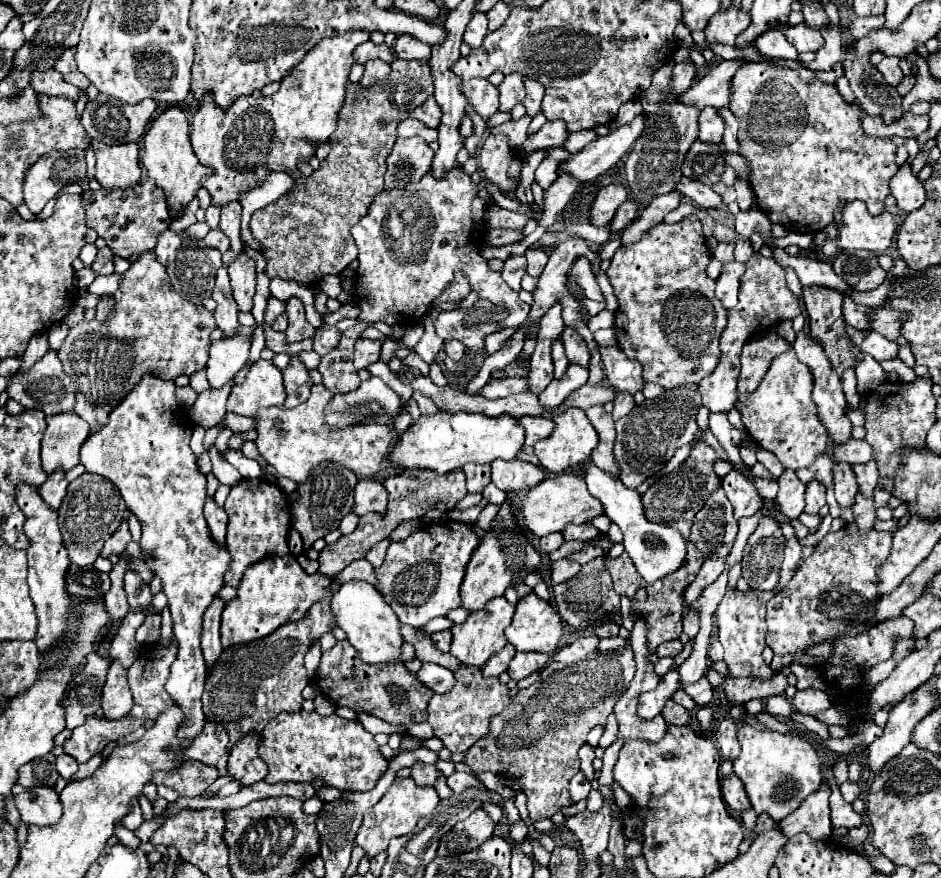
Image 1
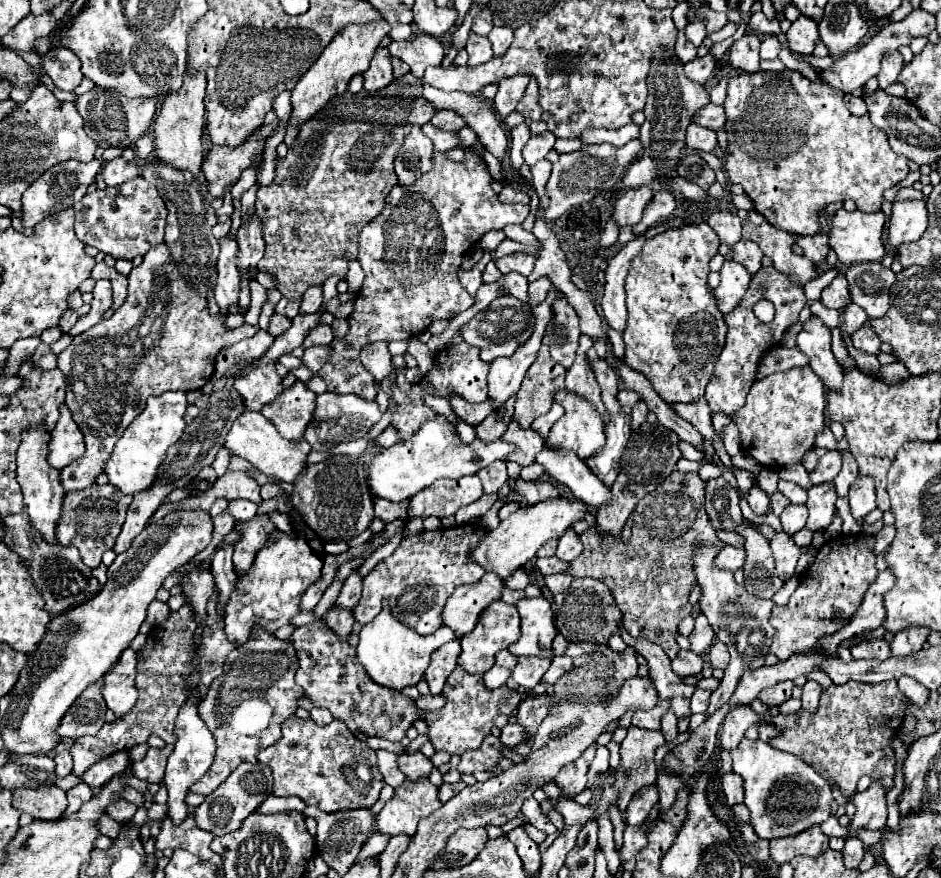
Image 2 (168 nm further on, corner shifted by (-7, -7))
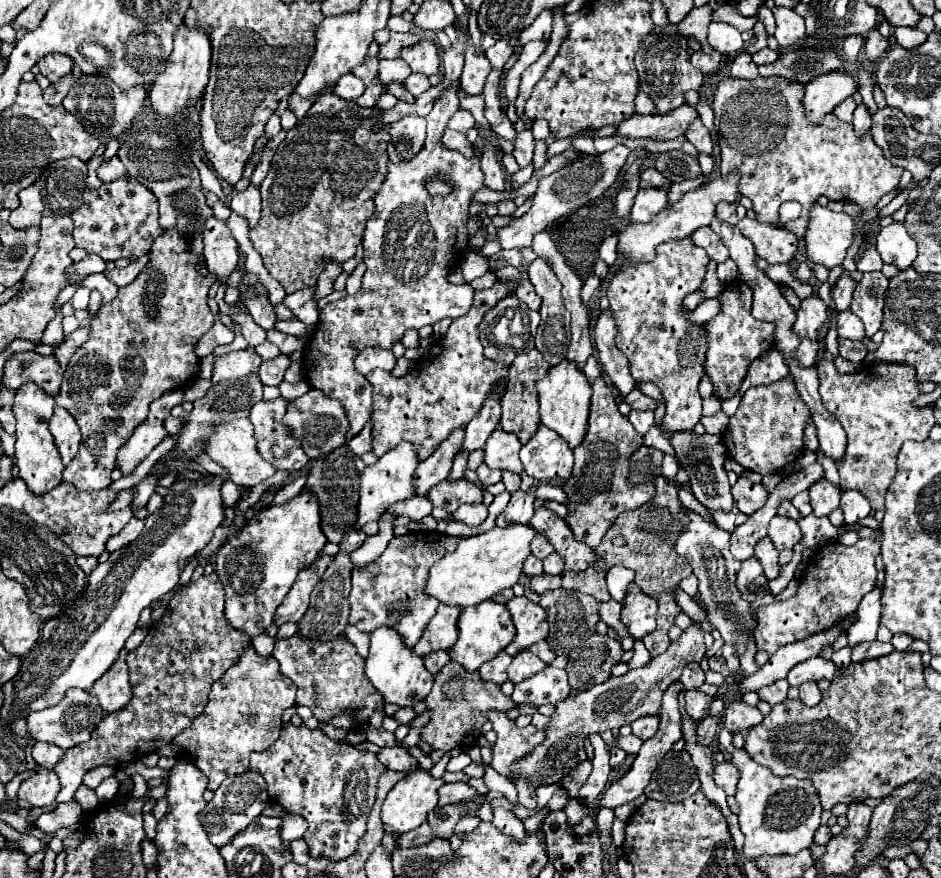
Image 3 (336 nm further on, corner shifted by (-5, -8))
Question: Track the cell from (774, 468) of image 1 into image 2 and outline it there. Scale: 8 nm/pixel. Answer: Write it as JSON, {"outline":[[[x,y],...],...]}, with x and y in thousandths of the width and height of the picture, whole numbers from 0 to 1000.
{"outline":[[[827,547],[827,558],[840,567],[840,572],[857,572],[857,558],[850,556],[846,549]]]}

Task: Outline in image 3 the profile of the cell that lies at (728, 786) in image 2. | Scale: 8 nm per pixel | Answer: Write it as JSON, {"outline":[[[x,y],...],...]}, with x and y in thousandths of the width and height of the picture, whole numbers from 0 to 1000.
{"outline":[[[761,869],[759,871],[759,890],[761,894],[765,894],[772,905],[780,905],[782,903],[782,892],[786,887],[784,874],[776,871],[776,869]]]}

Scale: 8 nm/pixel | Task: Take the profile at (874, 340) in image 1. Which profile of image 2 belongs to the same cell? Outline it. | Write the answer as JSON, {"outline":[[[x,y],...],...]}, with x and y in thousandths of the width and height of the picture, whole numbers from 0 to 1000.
{"outline":[[[920,369],[908,378],[905,383],[905,392],[910,399],[916,399],[920,403],[935,403],[935,394],[937,394],[937,387],[933,387],[933,383],[927,378],[927,374],[922,374]]]}

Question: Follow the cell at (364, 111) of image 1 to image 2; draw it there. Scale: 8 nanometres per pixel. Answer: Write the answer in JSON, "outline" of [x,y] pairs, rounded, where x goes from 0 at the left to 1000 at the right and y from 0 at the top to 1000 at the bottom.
{"outline":[[[434,82],[402,105],[361,107],[319,146],[304,180],[293,182],[291,210],[276,214],[272,226],[272,246],[278,253],[283,273],[283,289],[274,298],[274,308],[289,310],[295,317],[295,330],[302,339],[319,342],[325,328],[342,326],[353,312],[359,312],[363,319],[368,317],[370,301],[378,296],[380,289],[383,262],[406,241],[410,221],[423,207],[419,200],[419,180],[431,150],[436,150],[438,144],[457,139],[457,132],[463,128],[446,105],[448,91]]]}

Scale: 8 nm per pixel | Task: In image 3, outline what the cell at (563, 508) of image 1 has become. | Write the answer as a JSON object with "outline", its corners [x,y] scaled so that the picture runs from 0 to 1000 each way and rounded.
{"outline":[[[540,598],[536,603],[525,600],[512,609],[493,612],[480,630],[474,630],[465,641],[457,646],[451,675],[463,680],[478,691],[502,691],[516,682],[523,682],[538,669],[550,664],[555,641],[563,632],[563,616],[570,605],[563,598]]]}

